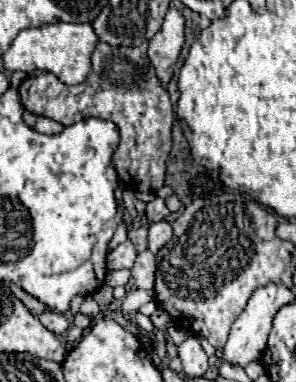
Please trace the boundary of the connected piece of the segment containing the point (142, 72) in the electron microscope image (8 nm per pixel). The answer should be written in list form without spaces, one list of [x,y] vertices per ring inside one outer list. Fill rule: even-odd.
[[[100,43],[92,55],[92,71],[84,83],[68,87],[52,73],[28,77],[22,81],[18,93],[22,105],[42,117],[50,117],[64,127],[80,121],[86,115],[110,119],[120,129],[120,147],[114,153],[118,177],[134,191],[156,193],[164,185],[166,159],[172,149],[174,109],[170,95],[156,77],[154,65],[146,55],[148,43],[138,47],[112,47]]]

